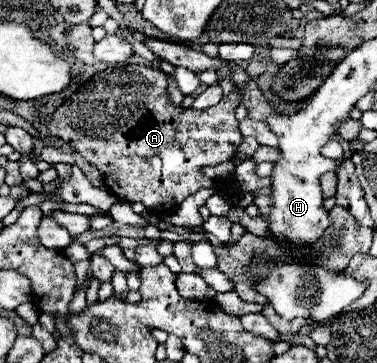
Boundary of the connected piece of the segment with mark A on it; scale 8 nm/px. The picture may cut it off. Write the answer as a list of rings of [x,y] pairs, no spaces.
[[[129,64],[107,68],[81,84],[57,108],[47,128],[97,166],[117,198],[143,202],[151,212],[165,214],[177,210],[199,188],[219,186],[201,174],[201,168],[233,158],[243,138],[235,118],[239,104],[241,92],[235,90],[207,110],[175,108],[167,96],[165,72]]]

